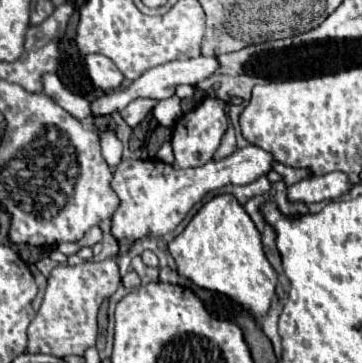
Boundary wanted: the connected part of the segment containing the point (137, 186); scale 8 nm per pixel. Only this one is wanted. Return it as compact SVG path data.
M252 144L236 150L232 156L228 156L224 160L218 160L218 162L212 160L204 166L186 168L186 170L172 168L170 164L164 164L160 160L122 160L114 172L114 178L112 178L114 192L120 198L120 206L112 216L112 234L118 238L118 242L124 242L124 252L128 250L128 244L138 238L164 236L164 234L172 232L186 218L186 214L192 210L192 206L198 204L208 192L218 190L226 184L250 184L250 182L258 180L260 176L268 174L272 170L272 164L274 164L274 156L258 146L252 146Z

